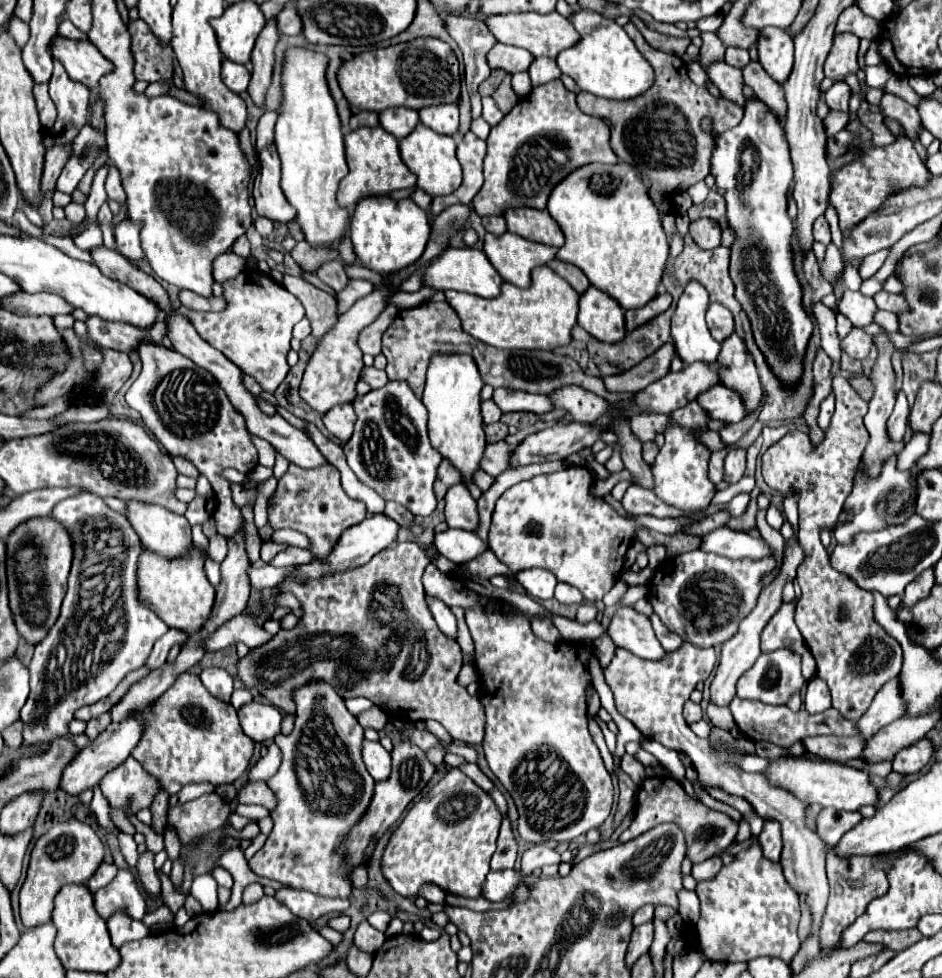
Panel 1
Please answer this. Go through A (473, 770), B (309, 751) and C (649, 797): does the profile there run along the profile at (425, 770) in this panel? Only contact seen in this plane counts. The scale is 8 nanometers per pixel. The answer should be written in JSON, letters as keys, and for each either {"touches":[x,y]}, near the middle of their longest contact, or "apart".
{"A":"apart","B":{"touches":[353,827]},"C":"apart"}

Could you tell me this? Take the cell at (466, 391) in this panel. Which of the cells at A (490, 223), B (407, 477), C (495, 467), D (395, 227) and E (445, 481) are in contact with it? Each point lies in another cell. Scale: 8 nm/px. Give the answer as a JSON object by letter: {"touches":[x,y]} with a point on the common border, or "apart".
{"A":"apart","B":{"touches":[427,430]},"C":{"touches":[482,456]},"D":"apart","E":{"touches":[454,467]}}

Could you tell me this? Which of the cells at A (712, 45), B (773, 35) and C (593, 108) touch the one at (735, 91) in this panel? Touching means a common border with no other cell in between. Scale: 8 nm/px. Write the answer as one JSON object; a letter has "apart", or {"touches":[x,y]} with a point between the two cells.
{"A":{"touches":[714,61]},"B":"apart","C":{"touches":[732,101]}}

